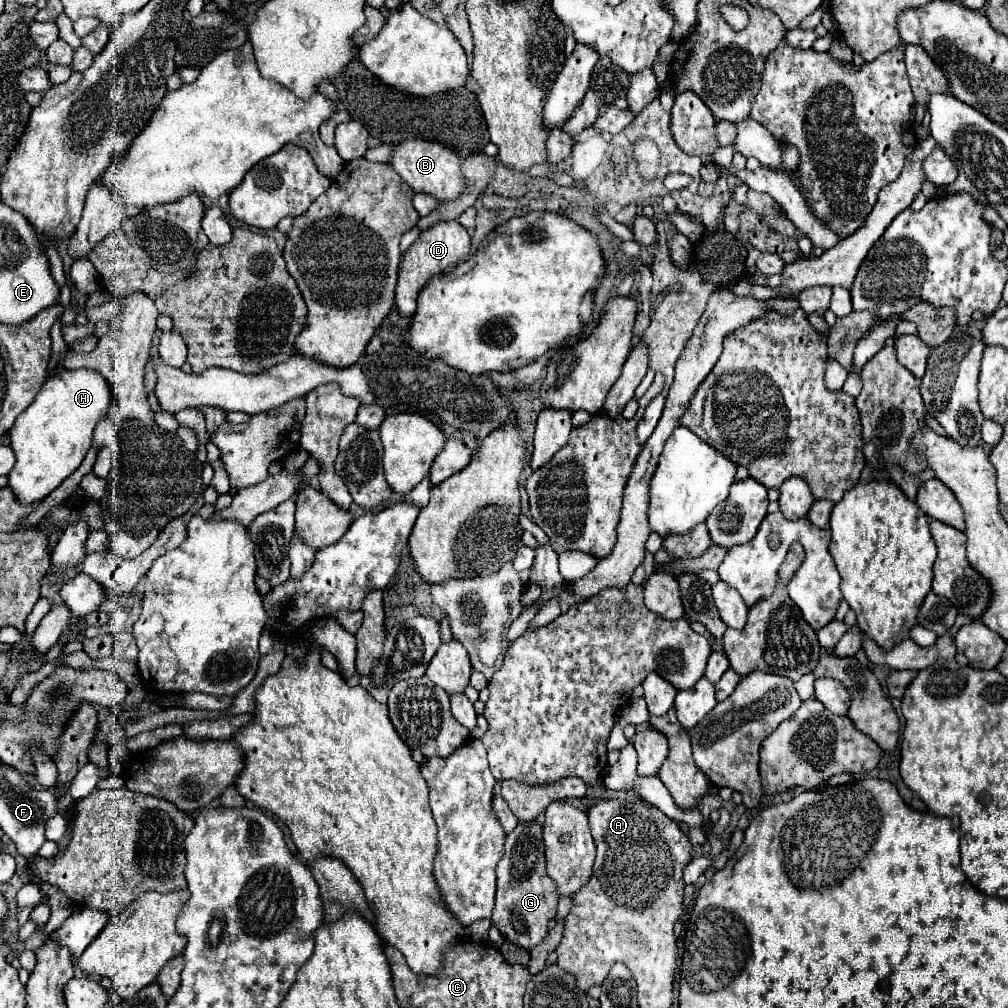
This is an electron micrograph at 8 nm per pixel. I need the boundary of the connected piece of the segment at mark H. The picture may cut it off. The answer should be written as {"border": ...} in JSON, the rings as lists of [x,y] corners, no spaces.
{"border":[[[65,370],[61,374],[51,376],[39,390],[33,404],[17,416],[13,428],[9,430],[11,448],[15,452],[15,466],[7,474],[7,482],[9,482],[7,486],[13,490],[15,500],[23,504],[35,504],[47,498],[65,478],[69,478],[81,466],[87,450],[91,448],[95,424],[99,422],[99,418],[103,418],[109,412],[109,408],[111,408],[111,388],[109,382],[99,372]]]}

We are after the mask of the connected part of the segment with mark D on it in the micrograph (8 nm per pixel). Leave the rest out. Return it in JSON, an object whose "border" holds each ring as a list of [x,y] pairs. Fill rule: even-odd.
{"border":[[[457,220],[439,222],[439,224],[423,230],[421,236],[409,246],[409,250],[401,258],[397,294],[395,294],[395,304],[401,312],[401,316],[409,318],[415,314],[417,294],[429,282],[431,276],[435,276],[439,272],[449,272],[453,266],[457,266],[459,260],[465,260],[469,256],[469,252],[471,252],[471,238]]]}

